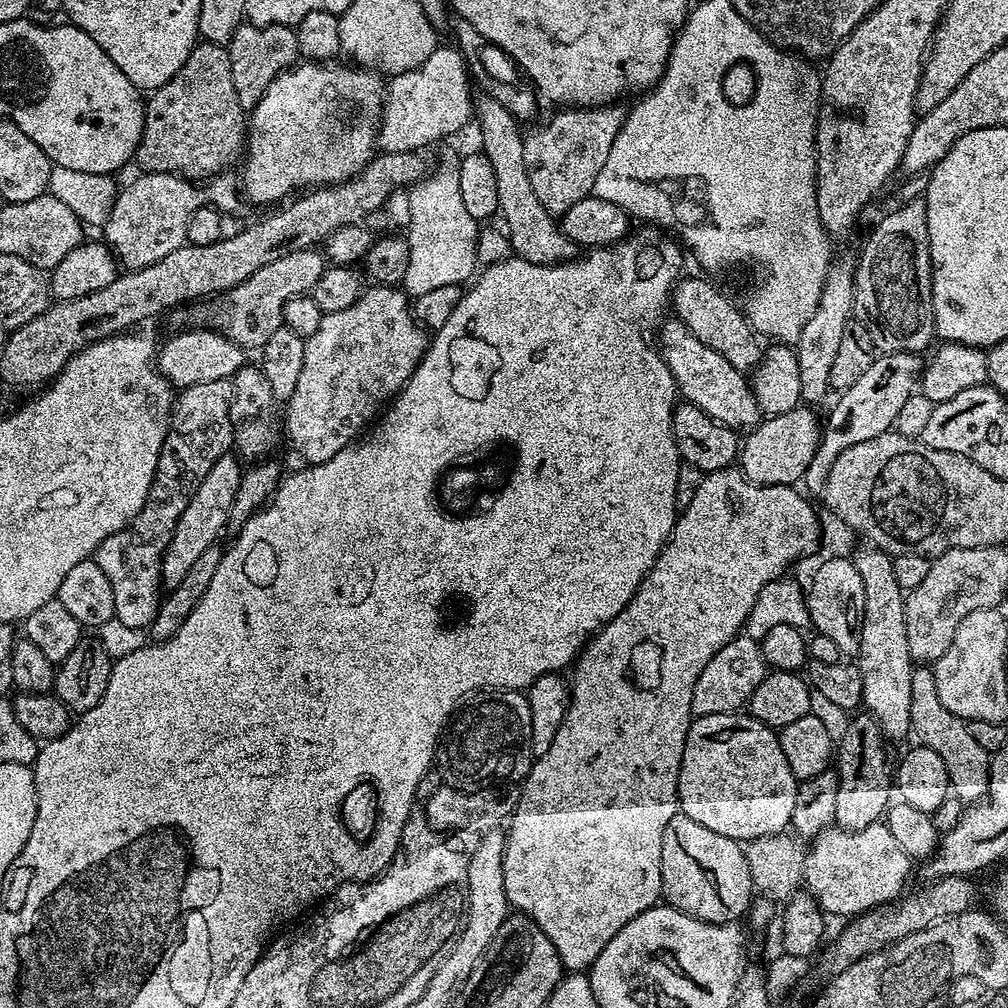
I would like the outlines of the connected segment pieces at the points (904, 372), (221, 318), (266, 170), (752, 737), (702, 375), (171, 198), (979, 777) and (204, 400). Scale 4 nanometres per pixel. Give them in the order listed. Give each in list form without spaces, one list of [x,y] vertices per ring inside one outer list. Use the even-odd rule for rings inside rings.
[[[910,352],[877,355],[870,370],[866,370],[866,374],[862,374],[862,378],[854,382],[854,386],[839,393],[840,401],[833,406],[828,420],[826,416],[820,445],[802,481],[803,487],[809,493],[823,493],[834,462],[838,462],[840,455],[850,450],[850,446],[860,442],[870,442],[872,438],[878,438],[884,432],[893,431],[902,406],[906,406],[906,398],[910,398],[917,391],[922,375],[920,359],[919,355]]]
[[[307,248],[294,254],[286,254],[274,263],[254,270],[250,278],[234,285],[221,299],[224,301],[216,308],[215,327],[242,349],[263,348],[264,343],[274,335],[274,330],[283,325],[286,302],[290,302],[290,298],[295,296],[311,293],[318,278],[322,278],[325,267],[325,253]]]
[[[300,62],[295,66],[288,68],[278,78],[266,86],[266,94],[257,102],[255,108],[251,109],[250,115],[246,120],[246,160],[248,156],[248,166],[246,168],[245,187],[249,188],[254,195],[264,200],[280,200],[291,197],[297,190],[305,186],[327,186],[329,184],[343,184],[344,181],[352,179],[358,175],[363,168],[367,167],[374,159],[374,153],[378,148],[378,129],[380,127],[380,113],[384,107],[386,99],[386,84],[382,79],[379,80],[375,71],[369,70],[363,66],[351,66],[347,68],[341,62]]]
[[[739,711],[706,714],[693,719],[686,734],[682,766],[678,774],[679,811],[683,815],[714,830],[714,834],[726,834],[726,838],[731,840],[751,842],[763,836],[775,836],[791,825],[797,786],[798,781],[790,770],[790,762],[786,762],[786,754],[782,754],[779,735],[761,720]]]
[[[668,318],[659,329],[658,351],[663,356],[666,366],[676,383],[676,391],[687,403],[698,406],[712,420],[717,420],[725,428],[733,430],[752,430],[760,423],[762,413],[749,377],[740,372],[718,350],[710,350],[706,342],[694,338],[694,334],[682,321]]]
[[[144,172],[137,180],[121,187],[116,193],[112,214],[102,227],[103,243],[112,250],[113,256],[125,269],[135,270],[154,266],[166,254],[174,254],[174,250],[184,247],[186,243],[186,222],[190,222],[190,214],[194,210],[205,207],[204,192],[199,183],[188,180],[174,172]]]
[[[916,666],[910,678],[910,722],[911,735],[917,736],[923,747],[934,750],[938,758],[946,766],[948,786],[955,799],[971,806],[984,799],[988,794],[988,770],[990,753],[978,746],[974,734],[970,734],[968,721],[955,716],[946,706],[942,706],[942,698],[938,698],[938,682],[936,673],[931,667]]]
[[[231,379],[195,384],[183,389],[175,397],[168,436],[164,439],[162,454],[158,458],[147,504],[128,527],[118,530],[118,534],[110,534],[106,542],[96,547],[96,564],[102,566],[102,574],[106,574],[110,590],[114,590],[115,617],[125,626],[147,629],[160,608],[160,567],[167,544],[191,496],[198,490],[199,483],[232,444],[231,397]]]

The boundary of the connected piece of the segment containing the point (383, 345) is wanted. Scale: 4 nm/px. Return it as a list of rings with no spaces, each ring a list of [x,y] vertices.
[[[396,286],[368,287],[361,291],[360,297],[346,310],[325,314],[320,323],[319,333],[307,337],[304,341],[306,358],[302,358],[302,375],[298,378],[294,394],[286,401],[289,440],[287,443],[296,448],[298,454],[302,454],[302,458],[308,460],[309,465],[321,464],[334,458],[334,454],[347,448],[377,419],[381,409],[397,392],[404,389],[430,343],[425,329],[414,315],[407,292]]]

